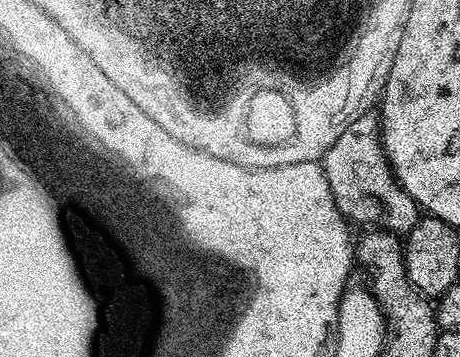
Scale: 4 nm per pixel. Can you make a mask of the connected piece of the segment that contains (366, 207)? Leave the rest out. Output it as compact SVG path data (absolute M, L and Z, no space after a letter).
M375 114L360 115L334 141L324 153L322 160L322 174L330 185L330 193L336 202L336 208L349 224L357 223L360 229L379 229L391 231L397 237L407 237L410 229L422 217L422 212L414 200L402 189L399 178L392 174L392 166L384 156L384 142L380 139L380 120Z

